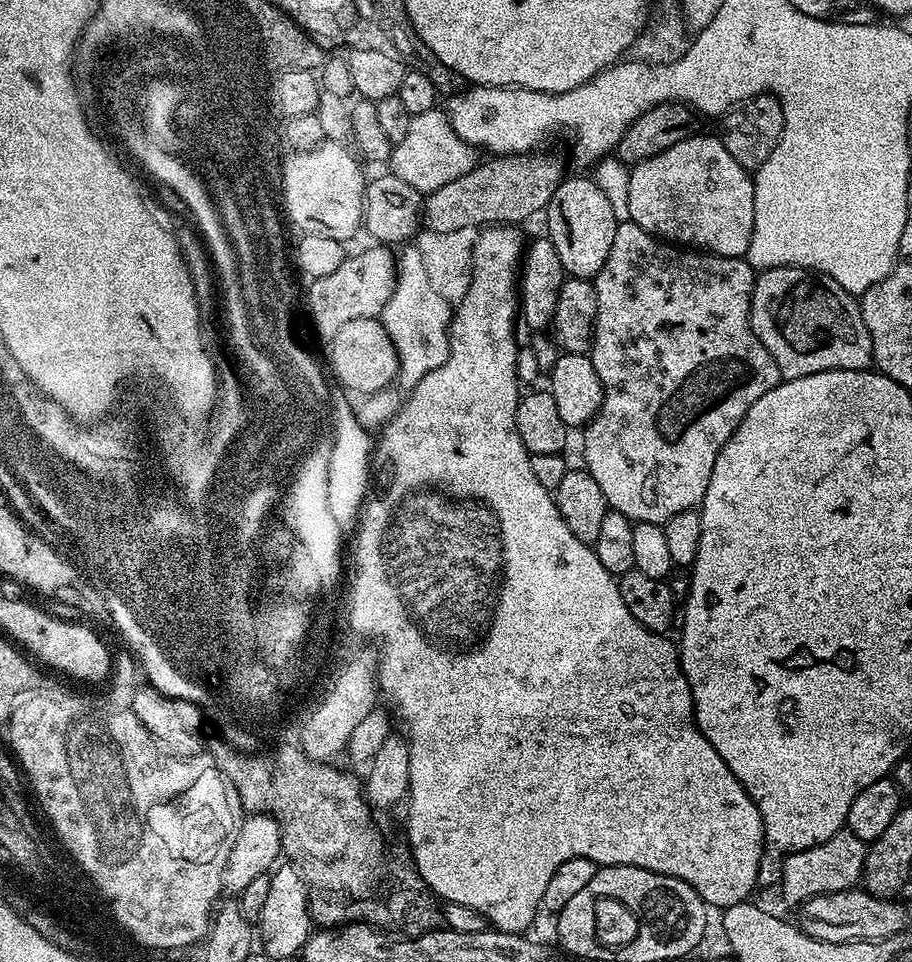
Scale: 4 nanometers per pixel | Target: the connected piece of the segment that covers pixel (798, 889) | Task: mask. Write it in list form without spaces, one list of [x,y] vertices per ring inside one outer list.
[[[843,828],[824,843],[804,851],[789,853],[783,859],[783,876],[778,885],[785,902],[800,906],[818,894],[844,892],[846,889],[857,887],[863,879],[867,849],[865,841]]]

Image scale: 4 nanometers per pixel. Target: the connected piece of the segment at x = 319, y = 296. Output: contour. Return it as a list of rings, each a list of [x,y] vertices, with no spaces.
[[[371,246],[357,256],[349,255],[334,270],[334,274],[315,277],[308,288],[308,312],[312,315],[312,324],[324,342],[331,342],[334,334],[346,326],[346,322],[370,320],[379,317],[386,302],[390,302],[396,288],[398,260],[393,249],[388,246]]]

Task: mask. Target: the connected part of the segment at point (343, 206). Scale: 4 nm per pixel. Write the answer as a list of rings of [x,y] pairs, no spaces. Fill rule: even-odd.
[[[323,142],[305,152],[293,151],[290,159],[282,164],[282,208],[286,216],[288,211],[293,226],[301,228],[299,230],[301,233],[322,234],[326,238],[348,242],[356,231],[358,233],[361,231],[364,223],[366,176],[360,173],[361,161],[348,151],[345,145]]]

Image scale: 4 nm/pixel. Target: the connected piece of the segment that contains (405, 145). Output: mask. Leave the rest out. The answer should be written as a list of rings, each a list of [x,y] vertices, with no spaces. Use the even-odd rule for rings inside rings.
[[[439,107],[426,110],[426,114],[413,116],[410,130],[402,142],[392,145],[390,161],[391,175],[402,178],[409,186],[414,186],[422,194],[427,194],[446,186],[446,182],[454,182],[454,178],[462,178],[478,163],[477,149],[467,144],[454,130],[448,120],[447,111]]]

